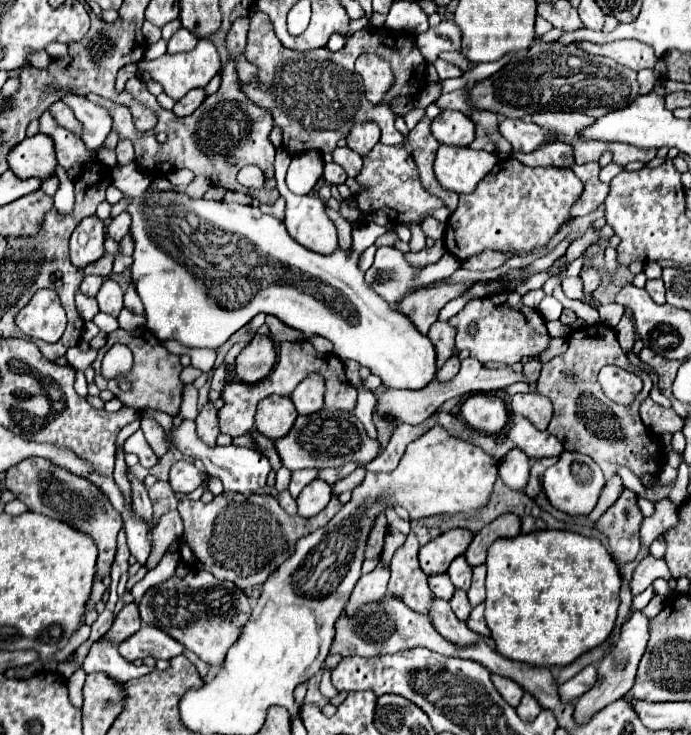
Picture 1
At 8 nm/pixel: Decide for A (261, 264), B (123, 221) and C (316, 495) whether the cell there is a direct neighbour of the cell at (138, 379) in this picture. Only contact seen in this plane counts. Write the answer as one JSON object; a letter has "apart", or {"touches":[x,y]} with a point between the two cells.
{"A":{"touches":[152,332]},"B":"apart","C":"apart"}

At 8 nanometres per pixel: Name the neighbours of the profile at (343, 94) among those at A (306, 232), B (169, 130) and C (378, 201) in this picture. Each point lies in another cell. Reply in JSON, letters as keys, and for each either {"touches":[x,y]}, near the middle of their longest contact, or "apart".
{"A":{"touches":[286,152]},"B":{"touches":[257,104]},"C":{"touches":[391,145]}}

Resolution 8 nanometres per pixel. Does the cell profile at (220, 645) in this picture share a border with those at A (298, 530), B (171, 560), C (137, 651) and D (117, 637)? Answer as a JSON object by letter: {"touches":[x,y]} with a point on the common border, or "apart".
{"A":{"touches":[217,577]},"B":{"touches":[155,585]},"C":{"touches":[165,633]},"D":{"touches":[139,613]}}

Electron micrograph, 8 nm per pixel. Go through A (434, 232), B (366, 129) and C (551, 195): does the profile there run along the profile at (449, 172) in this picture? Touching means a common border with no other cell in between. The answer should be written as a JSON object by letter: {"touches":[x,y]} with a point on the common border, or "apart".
{"A":"apart","B":"apart","C":{"touches":[480,181]}}

